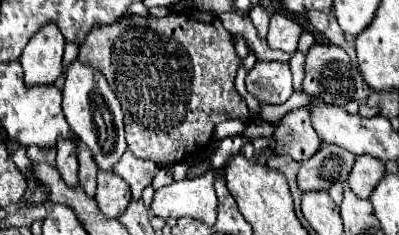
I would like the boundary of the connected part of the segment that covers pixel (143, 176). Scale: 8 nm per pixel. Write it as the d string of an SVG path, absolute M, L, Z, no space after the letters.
M126 150L122 154L122 160L118 160L114 172L118 172L118 176L122 176L130 184L132 198L140 198L144 186L150 184L152 178L156 176L158 166L154 162L134 158L134 154L130 150Z

